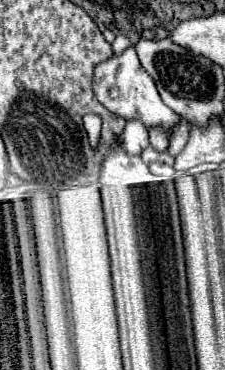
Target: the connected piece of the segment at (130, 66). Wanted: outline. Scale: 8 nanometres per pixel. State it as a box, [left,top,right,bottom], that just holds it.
[93,46,179,130]

